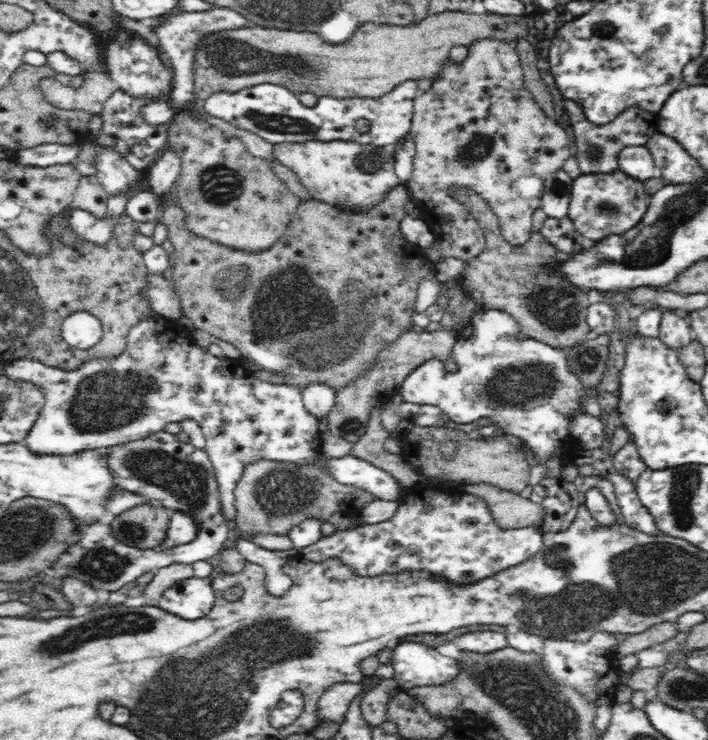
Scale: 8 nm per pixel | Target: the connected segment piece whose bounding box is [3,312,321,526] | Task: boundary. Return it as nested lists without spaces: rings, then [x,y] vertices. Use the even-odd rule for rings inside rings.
[[[155,312],[131,328],[126,348],[118,356],[88,358],[73,371],[21,358],[4,365],[3,374],[12,380],[33,382],[44,393],[45,406],[24,441],[32,454],[76,454],[80,450],[107,449],[148,438],[150,434],[162,432],[172,422],[194,420],[206,438],[204,449],[214,467],[221,510],[232,526],[236,516],[233,490],[246,466],[258,459],[305,466],[314,463],[316,455],[321,454],[320,420],[304,407],[300,386],[270,383],[247,371],[239,359],[204,353],[192,339],[192,332],[180,325],[179,320],[165,319]]]

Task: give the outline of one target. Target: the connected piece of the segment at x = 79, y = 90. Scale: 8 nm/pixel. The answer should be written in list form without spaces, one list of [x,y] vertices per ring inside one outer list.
[[[104,73],[83,74],[83,83],[65,86],[52,77],[44,77],[41,90],[46,100],[62,110],[85,110],[100,114],[105,102],[118,89],[113,80]]]

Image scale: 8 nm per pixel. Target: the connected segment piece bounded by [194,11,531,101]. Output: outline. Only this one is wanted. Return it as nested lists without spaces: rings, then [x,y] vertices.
[[[446,11],[423,18],[419,23],[406,26],[380,25],[364,22],[344,43],[326,43],[316,33],[284,30],[277,27],[248,26],[208,34],[196,46],[194,73],[195,94],[204,101],[220,91],[236,92],[256,86],[258,83],[278,84],[293,93],[311,92],[316,96],[334,98],[379,98],[404,80],[436,80],[443,65],[449,60],[452,46],[472,46],[480,38],[498,38],[515,42],[527,38],[529,15],[499,15],[496,13],[475,14],[462,11]]]

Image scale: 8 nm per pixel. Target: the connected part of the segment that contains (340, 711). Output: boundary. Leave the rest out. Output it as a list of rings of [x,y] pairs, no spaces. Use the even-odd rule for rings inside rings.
[[[364,677],[358,683],[339,683],[328,688],[317,702],[317,722],[337,722],[340,724],[348,712],[350,702],[362,694],[362,690],[370,690],[381,680],[376,677]]]

